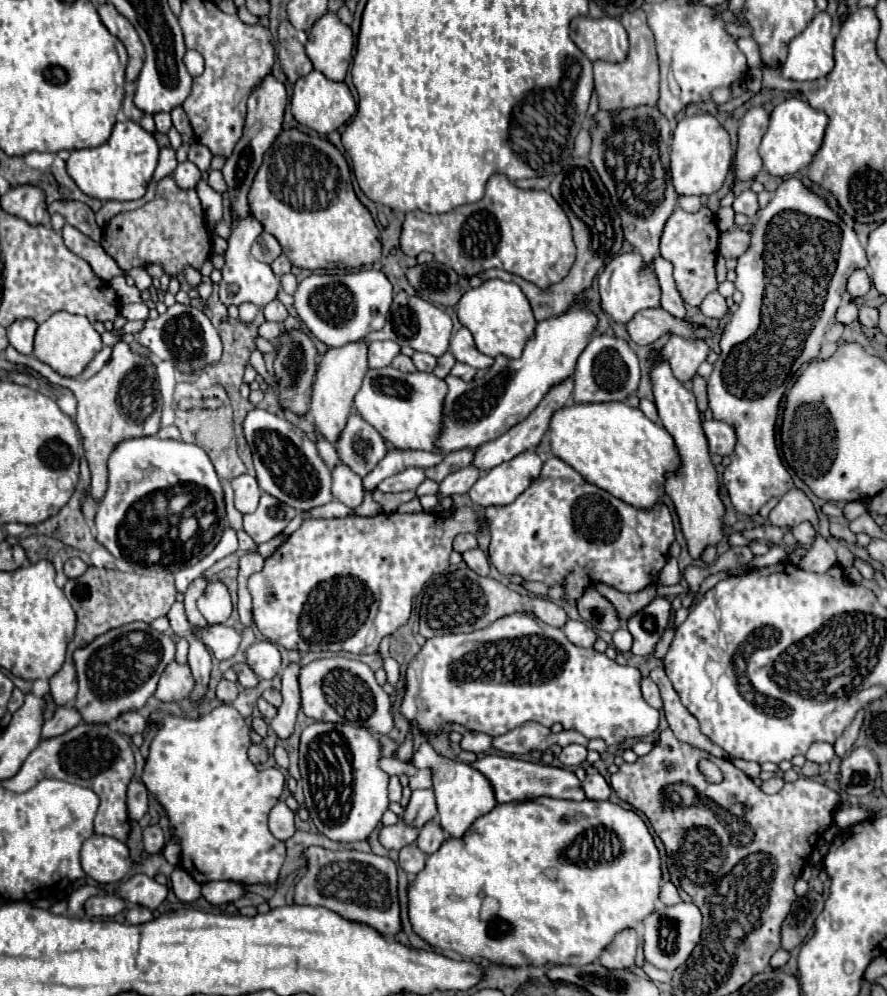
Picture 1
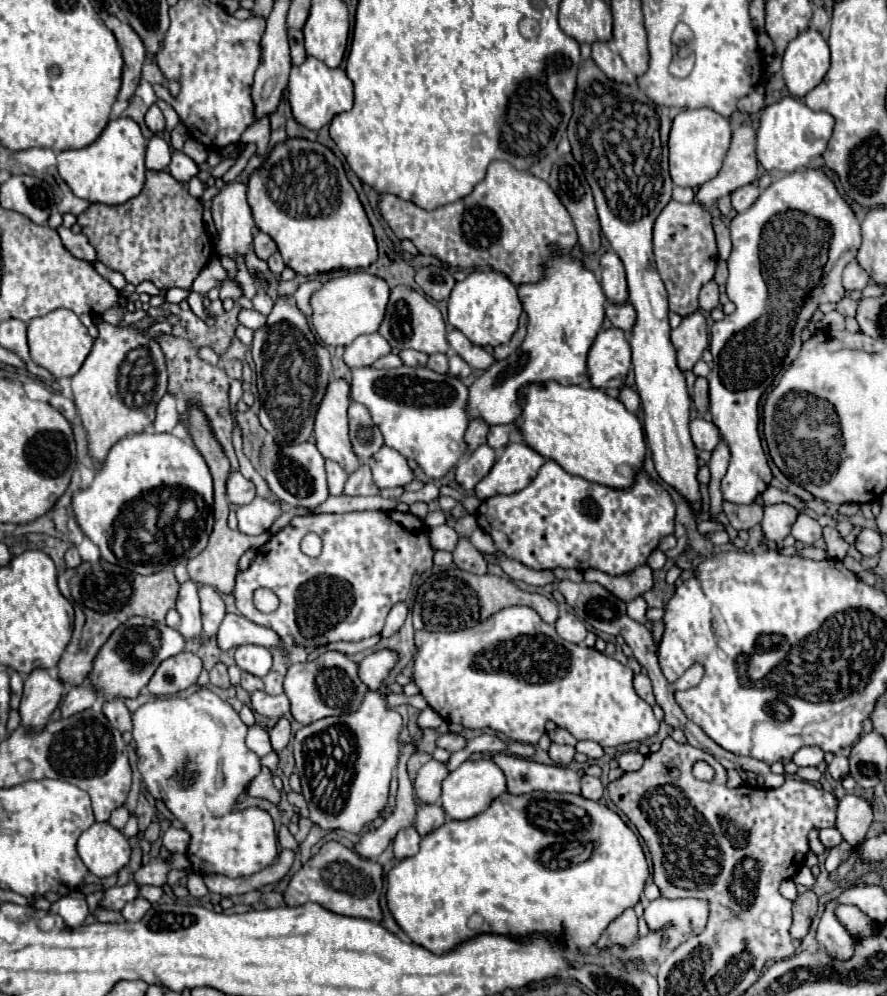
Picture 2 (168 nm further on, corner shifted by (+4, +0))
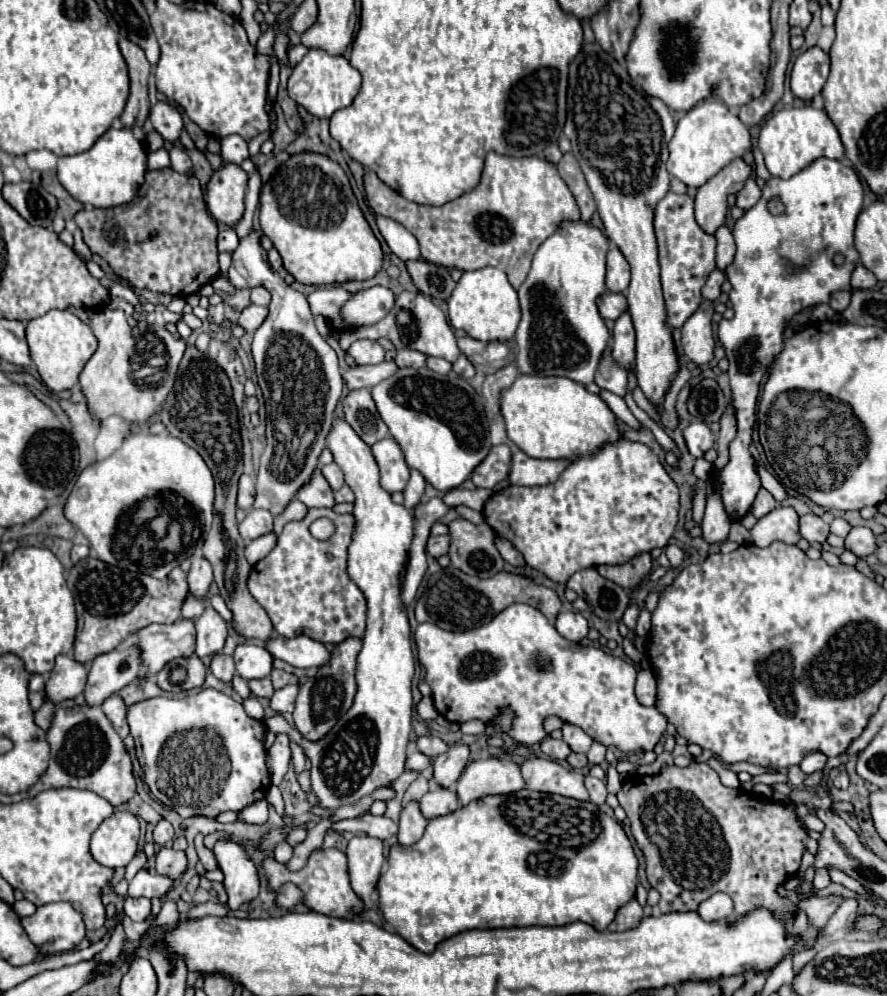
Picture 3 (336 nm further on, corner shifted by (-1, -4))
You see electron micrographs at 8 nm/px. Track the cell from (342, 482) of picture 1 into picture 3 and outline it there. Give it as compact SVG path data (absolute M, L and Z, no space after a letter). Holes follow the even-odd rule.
M336 463L324 465L324 467L322 467L322 473L324 473L326 481L330 483L330 487L332 487L334 491L338 491L338 489L344 485L344 473L338 469L338 465L336 465Z

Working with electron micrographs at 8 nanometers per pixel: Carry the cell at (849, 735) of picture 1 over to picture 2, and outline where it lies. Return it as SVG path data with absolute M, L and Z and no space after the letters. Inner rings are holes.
M835 755L835 759L829 763L827 771L831 773L831 777L833 777L835 781L841 781L841 779L849 773L849 763L847 763L847 757L843 757L843 755Z

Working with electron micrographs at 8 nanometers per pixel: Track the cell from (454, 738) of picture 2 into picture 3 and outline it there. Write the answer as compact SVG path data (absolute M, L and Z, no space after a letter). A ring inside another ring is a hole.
M428 735L428 737L420 737L418 739L418 743L416 743L416 747L418 747L418 751L422 751L424 755L428 755L428 757L438 757L438 755L442 755L442 753L446 753L450 747L440 739L440 737L434 737L434 735Z

